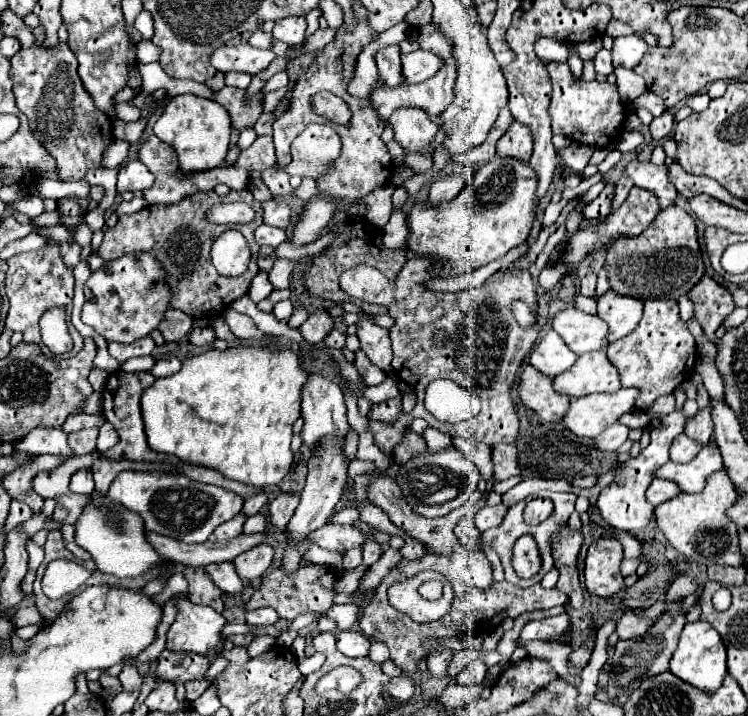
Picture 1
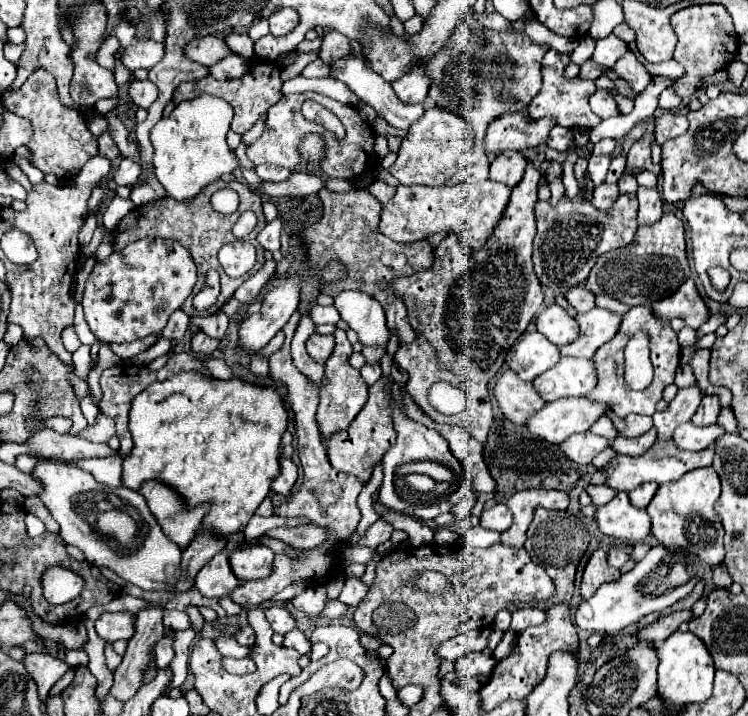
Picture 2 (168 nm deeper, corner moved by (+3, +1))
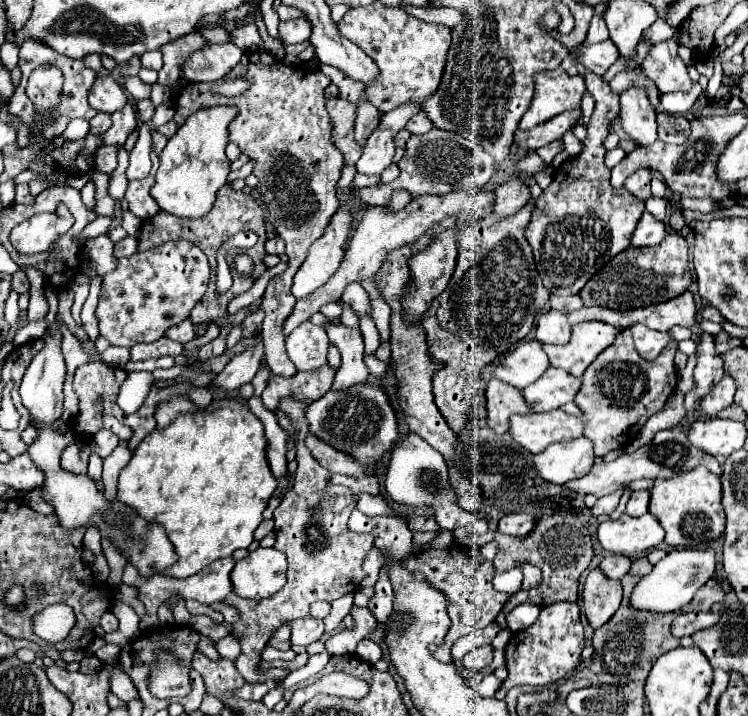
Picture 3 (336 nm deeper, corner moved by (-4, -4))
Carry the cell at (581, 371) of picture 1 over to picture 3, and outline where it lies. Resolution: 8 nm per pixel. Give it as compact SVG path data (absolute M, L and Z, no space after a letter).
M550 368L534 384L526 386L524 398L532 412L548 412L572 402L580 390L580 378L572 378L566 370Z

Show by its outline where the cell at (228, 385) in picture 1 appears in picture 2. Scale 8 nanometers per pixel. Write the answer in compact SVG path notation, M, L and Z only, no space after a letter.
M177 373L167 381L149 385L133 399L129 413L133 451L123 461L121 483L127 489L139 491L145 481L159 481L171 487L189 507L211 503L197 535L211 533L215 537L229 537L243 531L259 503L269 495L271 483L281 469L279 453L285 429L287 409L275 387L259 387L241 379L209 381L199 373Z

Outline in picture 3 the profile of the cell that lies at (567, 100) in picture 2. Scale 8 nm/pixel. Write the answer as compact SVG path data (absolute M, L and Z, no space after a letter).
M560 66L550 72L536 76L536 94L524 118L520 120L522 130L530 130L566 110L580 108L580 100L586 92L582 76L570 76Z

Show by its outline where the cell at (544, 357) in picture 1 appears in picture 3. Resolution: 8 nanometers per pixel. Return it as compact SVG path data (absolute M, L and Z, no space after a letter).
M530 340L522 342L514 352L510 352L504 360L498 362L494 378L524 390L524 386L536 382L536 378L540 378L544 370L548 370L548 366L550 362L544 354L542 342Z

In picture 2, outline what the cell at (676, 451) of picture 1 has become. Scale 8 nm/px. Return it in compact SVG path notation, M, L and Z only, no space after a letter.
M687 421L687 423L677 425L677 429L673 431L673 441L681 449L701 451L701 449L713 445L723 433L725 433L725 429L719 423L707 425L707 427L697 427L691 421Z

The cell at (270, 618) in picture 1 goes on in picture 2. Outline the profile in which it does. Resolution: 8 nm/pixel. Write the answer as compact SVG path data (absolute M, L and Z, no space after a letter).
M271 605L271 607L267 607L267 609L265 609L265 617L267 617L267 621L271 623L271 627L273 627L275 633L285 635L285 633L297 629L297 619L295 619L285 607L281 607L281 605Z

